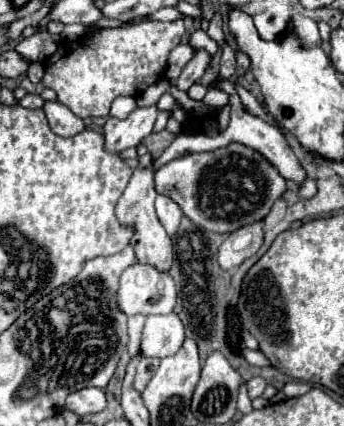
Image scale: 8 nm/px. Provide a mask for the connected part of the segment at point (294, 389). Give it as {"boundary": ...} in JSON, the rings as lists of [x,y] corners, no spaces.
{"boundary":[[[285,383],[283,393],[287,397],[299,397],[299,395],[305,395],[309,389],[311,389],[311,385],[307,385],[307,383]]]}

